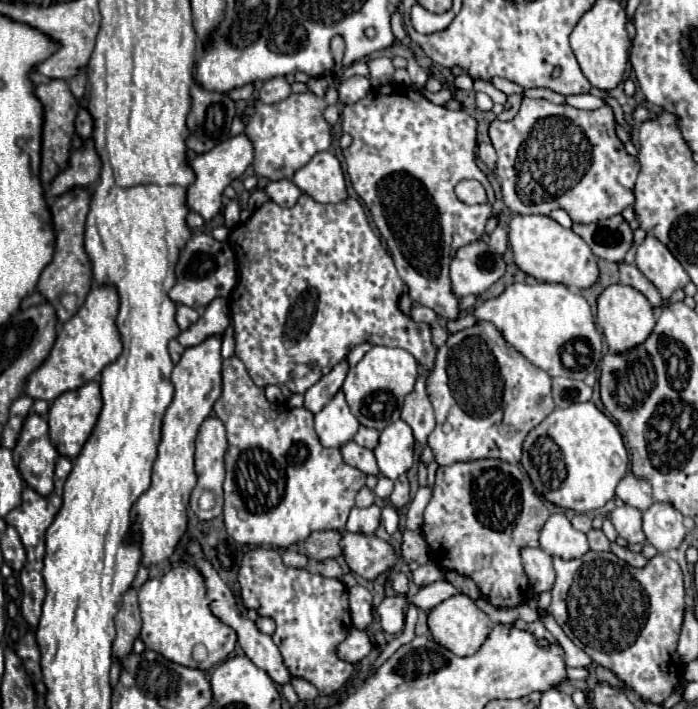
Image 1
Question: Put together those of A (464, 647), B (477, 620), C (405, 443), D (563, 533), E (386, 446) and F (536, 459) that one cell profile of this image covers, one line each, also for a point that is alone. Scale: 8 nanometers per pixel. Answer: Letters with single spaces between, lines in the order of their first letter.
A B
C E
D
F

